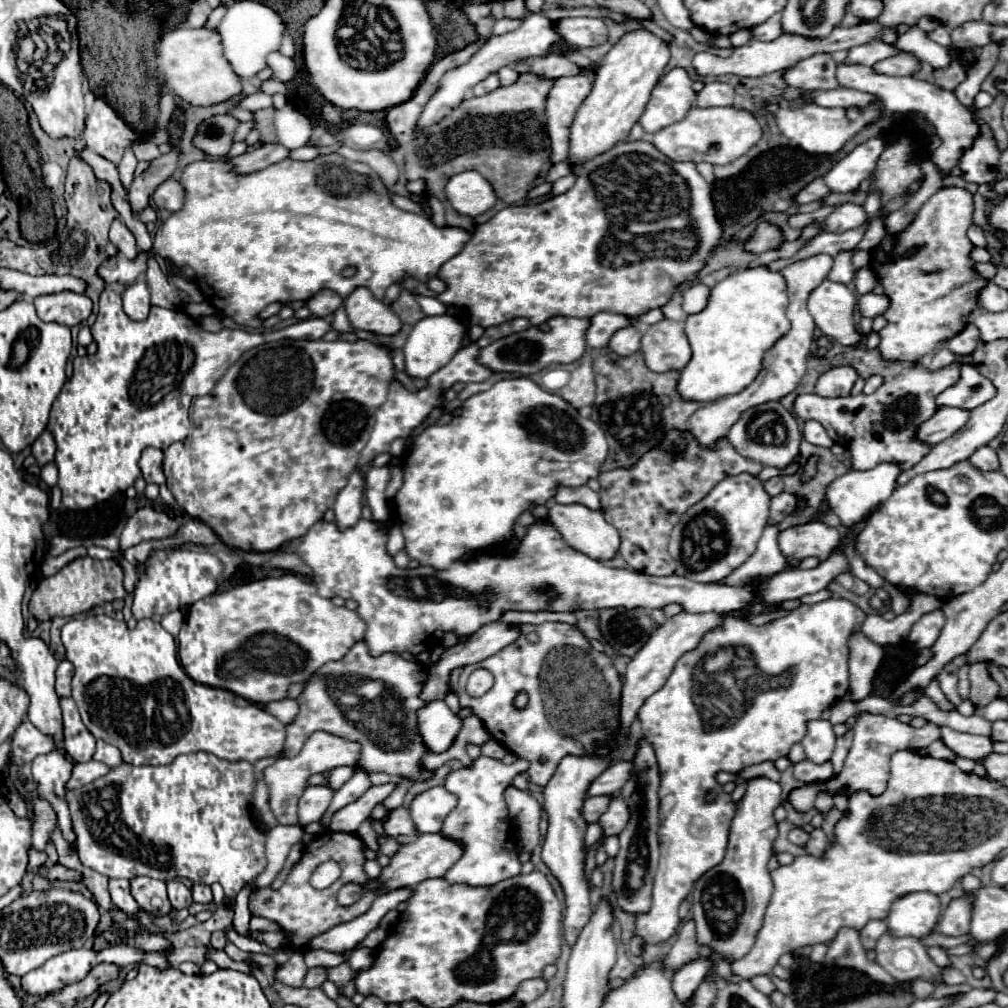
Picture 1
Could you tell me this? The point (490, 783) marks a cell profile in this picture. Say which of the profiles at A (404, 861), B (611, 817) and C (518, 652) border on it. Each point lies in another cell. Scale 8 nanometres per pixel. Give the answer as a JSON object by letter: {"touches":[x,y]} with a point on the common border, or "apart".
{"A":{"touches":[461,852]},"B":"apart","C":{"touches":[526,760]}}

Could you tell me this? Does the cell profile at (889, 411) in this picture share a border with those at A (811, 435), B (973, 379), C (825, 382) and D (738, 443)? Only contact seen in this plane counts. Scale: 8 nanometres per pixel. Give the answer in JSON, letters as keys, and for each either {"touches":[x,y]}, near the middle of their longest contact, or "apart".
{"A":{"touches":[822,426]},"B":{"touches":[947,386]},"C":{"touches":[831,397]},"D":{"touches":[795,417]}}

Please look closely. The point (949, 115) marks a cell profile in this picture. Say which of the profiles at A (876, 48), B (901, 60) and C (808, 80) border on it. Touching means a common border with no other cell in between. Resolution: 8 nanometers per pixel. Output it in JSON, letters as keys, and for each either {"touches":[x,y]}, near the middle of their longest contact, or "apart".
{"A":{"touches":[858,63]},"B":{"touches":[889,74]},"C":{"touches":[835,75]}}

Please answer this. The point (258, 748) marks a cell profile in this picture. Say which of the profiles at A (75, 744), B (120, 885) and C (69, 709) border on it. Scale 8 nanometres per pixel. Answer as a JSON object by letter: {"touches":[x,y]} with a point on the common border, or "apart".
{"A":{"touches":[91,733]},"B":"apart","C":{"touches":[78,712]}}

